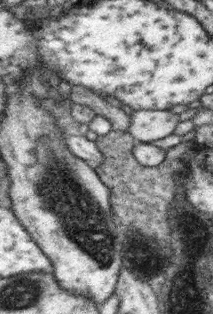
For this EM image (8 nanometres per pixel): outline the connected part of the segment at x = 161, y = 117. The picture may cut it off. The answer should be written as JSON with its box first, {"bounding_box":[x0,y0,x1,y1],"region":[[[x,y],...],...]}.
{"bounding_box":[127,110,179,143],"region":[[[134,110],[128,117],[127,133],[139,143],[150,143],[169,136],[179,122],[177,114],[169,110]]]}

